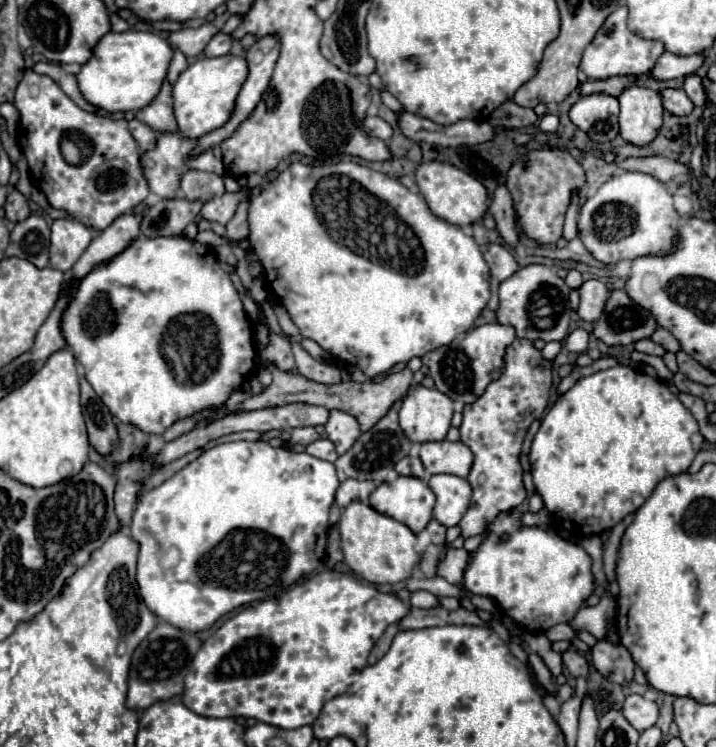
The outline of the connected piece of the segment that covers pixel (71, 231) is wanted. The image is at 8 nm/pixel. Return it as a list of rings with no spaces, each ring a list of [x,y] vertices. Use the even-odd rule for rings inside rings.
[[[55,220],[51,226],[51,266],[65,272],[73,268],[91,242],[91,230],[75,220]]]

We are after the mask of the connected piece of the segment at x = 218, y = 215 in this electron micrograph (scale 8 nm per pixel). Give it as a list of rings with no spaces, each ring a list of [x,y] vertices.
[[[241,186],[237,192],[225,192],[221,196],[213,196],[203,204],[201,216],[207,220],[215,220],[219,224],[227,224],[233,218],[237,206],[247,198],[249,198],[247,186]]]

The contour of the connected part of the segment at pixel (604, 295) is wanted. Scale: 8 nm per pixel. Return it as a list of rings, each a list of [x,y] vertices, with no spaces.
[[[587,280],[581,288],[579,288],[579,296],[581,296],[581,304],[579,304],[579,318],[585,322],[597,322],[607,298],[609,298],[609,290],[601,280]]]

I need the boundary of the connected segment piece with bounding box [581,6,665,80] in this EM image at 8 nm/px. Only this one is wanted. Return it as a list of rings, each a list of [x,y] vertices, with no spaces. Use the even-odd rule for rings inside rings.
[[[619,6],[609,14],[605,24],[595,34],[593,42],[585,48],[581,70],[591,80],[607,80],[613,76],[649,78],[663,52],[665,52],[665,46],[659,40],[645,40],[627,28],[627,6]]]

